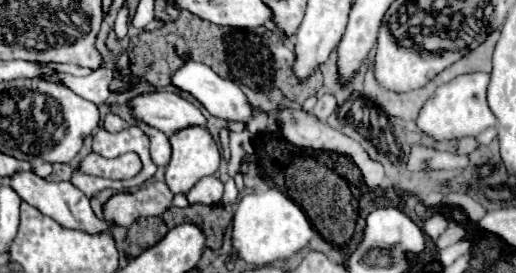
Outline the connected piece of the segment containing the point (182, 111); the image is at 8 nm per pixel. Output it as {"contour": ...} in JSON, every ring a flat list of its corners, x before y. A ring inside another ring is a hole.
{"contour":[[144,92,128,102,132,116,164,134,174,134,192,124,206,124,200,110,174,92]]}

